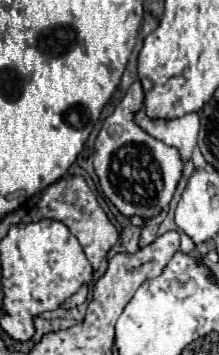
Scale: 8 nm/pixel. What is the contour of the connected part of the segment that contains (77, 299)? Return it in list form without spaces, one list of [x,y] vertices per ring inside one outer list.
[[[84,284],[79,291],[61,304],[61,308],[70,309],[82,305],[88,296],[88,284]]]

